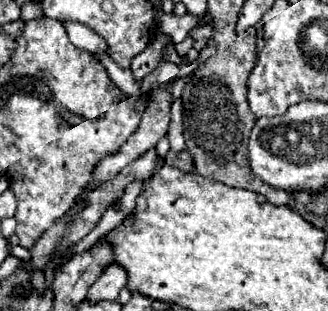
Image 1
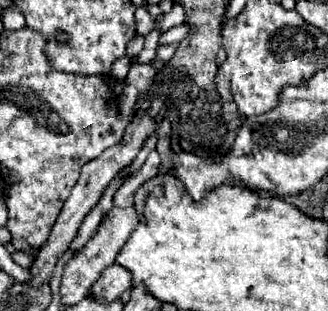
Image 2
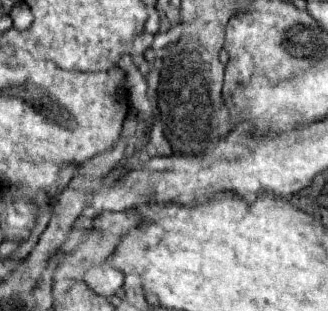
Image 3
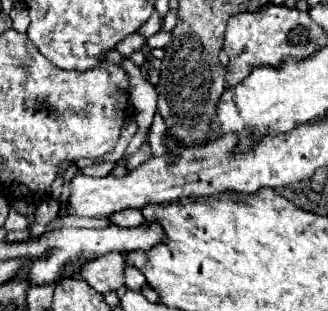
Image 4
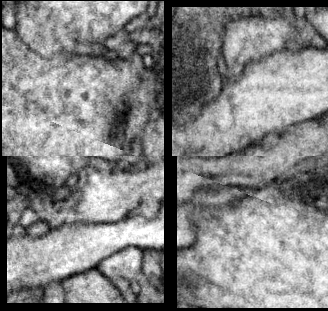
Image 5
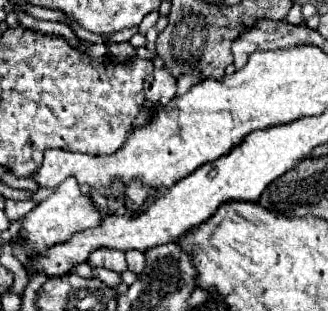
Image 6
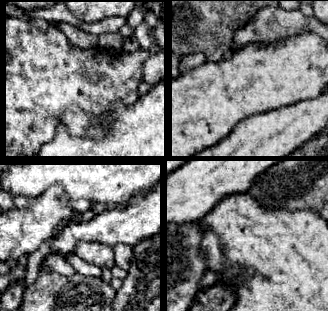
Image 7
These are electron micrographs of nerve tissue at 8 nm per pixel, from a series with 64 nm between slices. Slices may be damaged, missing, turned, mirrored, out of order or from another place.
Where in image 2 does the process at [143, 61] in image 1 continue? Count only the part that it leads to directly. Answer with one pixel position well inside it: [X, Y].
[120, 69]

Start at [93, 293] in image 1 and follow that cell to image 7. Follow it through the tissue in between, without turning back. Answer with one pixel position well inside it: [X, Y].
[101, 255]

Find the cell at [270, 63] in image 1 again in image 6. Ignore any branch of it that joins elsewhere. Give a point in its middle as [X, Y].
[271, 35]

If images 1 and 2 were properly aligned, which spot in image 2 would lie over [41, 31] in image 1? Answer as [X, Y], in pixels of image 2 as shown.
[24, 38]

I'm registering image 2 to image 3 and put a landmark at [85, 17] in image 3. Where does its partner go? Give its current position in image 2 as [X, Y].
[76, 21]

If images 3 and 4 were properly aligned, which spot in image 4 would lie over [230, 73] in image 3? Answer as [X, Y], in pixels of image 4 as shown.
[230, 73]

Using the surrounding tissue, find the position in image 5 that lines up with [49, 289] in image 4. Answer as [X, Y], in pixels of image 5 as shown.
[66, 284]

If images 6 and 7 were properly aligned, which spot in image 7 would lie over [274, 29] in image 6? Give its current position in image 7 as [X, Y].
[269, 14]

